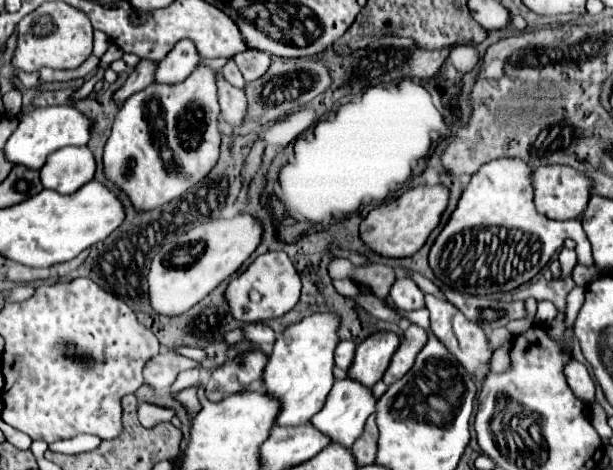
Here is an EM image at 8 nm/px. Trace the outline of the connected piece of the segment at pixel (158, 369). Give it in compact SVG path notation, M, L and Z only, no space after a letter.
M175 352L157 354L147 362L147 366L143 370L145 384L153 386L155 390L167 390L177 380L179 372L195 368L195 366L201 366L201 364L197 364L195 360L185 358L181 354L175 354Z

